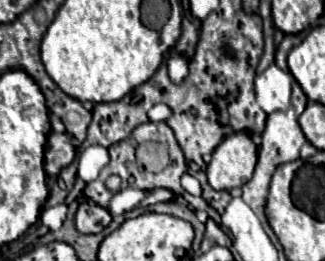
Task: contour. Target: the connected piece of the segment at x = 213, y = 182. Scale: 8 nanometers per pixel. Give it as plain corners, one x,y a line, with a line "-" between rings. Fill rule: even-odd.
248,131
226,135
208,163
208,183
212,189
230,191
250,181
258,161
258,149

